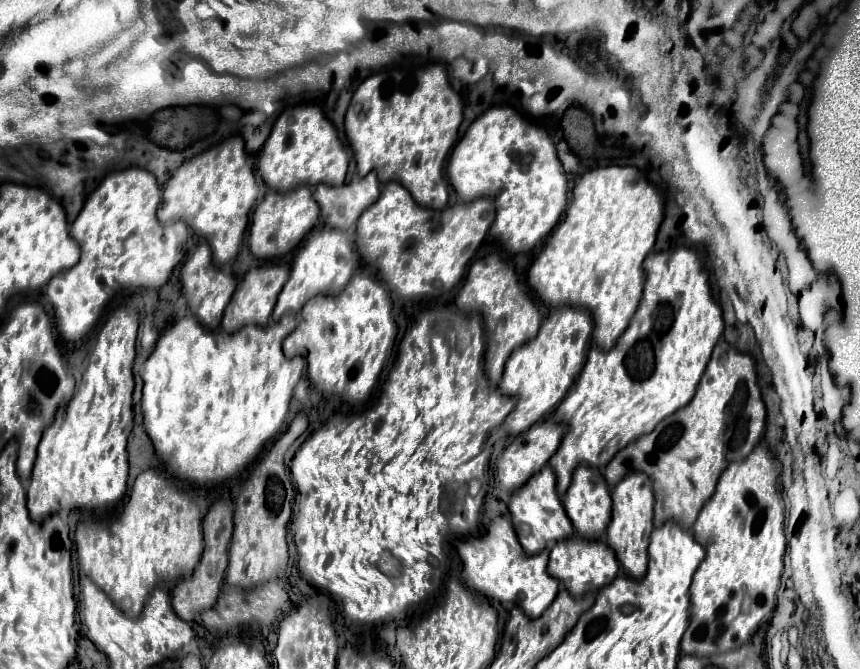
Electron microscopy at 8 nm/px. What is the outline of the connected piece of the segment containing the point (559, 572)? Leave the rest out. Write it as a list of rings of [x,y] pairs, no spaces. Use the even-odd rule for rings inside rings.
[[[574,534],[568,540],[556,542],[556,546],[550,552],[550,562],[548,562],[548,574],[552,574],[556,580],[560,580],[566,590],[580,598],[588,592],[598,592],[600,588],[608,586],[620,572],[620,564],[616,562],[616,556],[612,550],[598,542],[598,540],[584,540],[578,534]]]

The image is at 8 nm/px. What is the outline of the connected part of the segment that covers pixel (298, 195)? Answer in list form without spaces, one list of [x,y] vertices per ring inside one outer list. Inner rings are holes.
[[[298,186],[292,192],[268,192],[264,200],[256,206],[254,216],[252,216],[252,226],[250,226],[250,252],[258,260],[270,260],[284,256],[292,252],[304,238],[306,234],[318,224],[318,204],[312,198],[312,192],[308,196],[308,186]]]

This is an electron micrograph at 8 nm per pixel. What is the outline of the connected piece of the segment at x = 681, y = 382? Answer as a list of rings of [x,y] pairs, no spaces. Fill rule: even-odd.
[[[676,248],[658,254],[650,252],[644,260],[644,274],[644,296],[630,326],[624,330],[612,350],[602,352],[598,346],[590,348],[576,384],[556,408],[554,418],[560,424],[566,424],[562,444],[550,458],[550,466],[556,474],[556,492],[560,494],[560,498],[566,494],[570,486],[570,476],[576,466],[584,464],[594,470],[604,470],[604,466],[618,450],[622,450],[626,444],[640,438],[642,434],[652,432],[658,422],[662,422],[666,416],[674,414],[678,408],[686,406],[692,400],[700,376],[704,374],[704,368],[710,360],[710,354],[724,332],[722,310],[712,300],[708,276],[702,270],[702,262],[694,250]]]

